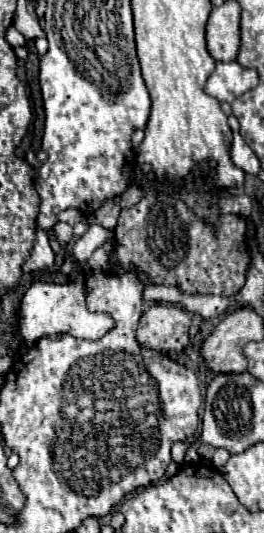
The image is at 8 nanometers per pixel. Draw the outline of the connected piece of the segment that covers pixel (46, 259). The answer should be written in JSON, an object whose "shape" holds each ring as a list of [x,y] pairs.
{"shape":[[[38,230],[36,232],[36,244],[34,244],[34,250],[32,250],[30,258],[24,264],[24,272],[34,272],[34,270],[50,268],[52,264],[54,264],[54,252],[50,248],[46,230]]]}

